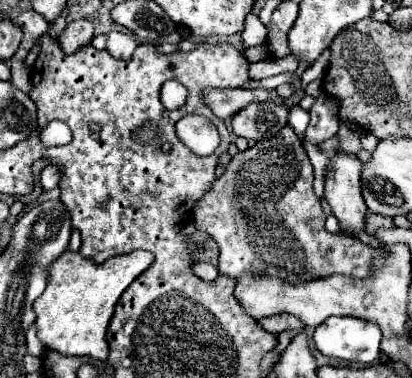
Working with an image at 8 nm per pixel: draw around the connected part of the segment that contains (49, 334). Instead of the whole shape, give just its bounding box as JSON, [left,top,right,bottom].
[33,250,153,362]

